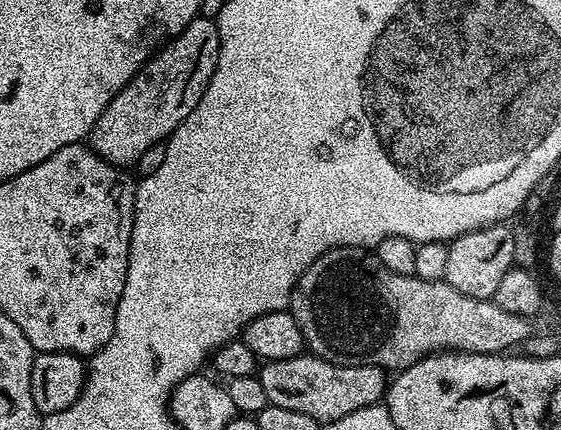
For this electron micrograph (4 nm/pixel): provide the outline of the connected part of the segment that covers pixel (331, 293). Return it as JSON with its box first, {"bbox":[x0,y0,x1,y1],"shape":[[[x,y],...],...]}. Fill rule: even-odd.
{"bbox":[288,245,531,371],"shape":[[[342,245],[339,249],[329,249],[321,257],[315,259],[307,267],[304,275],[297,280],[297,285],[289,297],[288,312],[293,314],[295,323],[299,323],[299,331],[303,331],[303,339],[308,352],[314,357],[322,357],[324,361],[330,361],[336,365],[378,365],[386,371],[400,371],[411,367],[417,361],[430,357],[433,353],[452,351],[455,353],[499,353],[513,351],[520,346],[523,339],[527,339],[531,332],[530,318],[523,315],[515,315],[511,311],[503,311],[493,300],[471,299],[469,295],[463,295],[463,291],[455,291],[444,279],[439,281],[428,281],[419,279],[413,275],[399,275],[387,267],[381,265],[376,255],[367,255],[366,250],[356,249],[354,245]]]}

